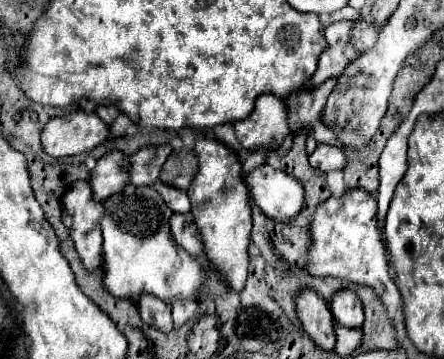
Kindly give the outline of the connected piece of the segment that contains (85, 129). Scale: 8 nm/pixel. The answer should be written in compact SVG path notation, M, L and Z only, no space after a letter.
M74 111L50 119L42 129L42 149L54 157L70 157L92 151L108 137L108 125L96 113Z

